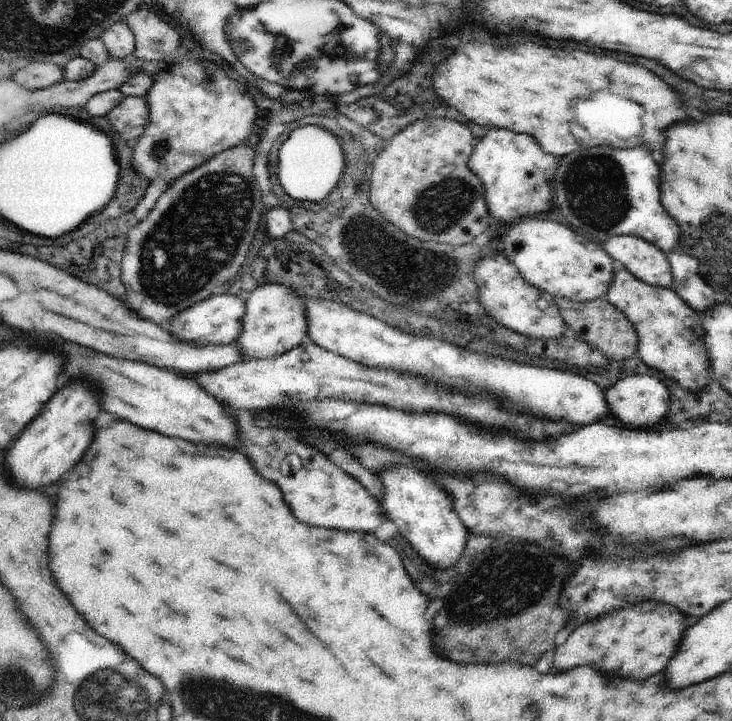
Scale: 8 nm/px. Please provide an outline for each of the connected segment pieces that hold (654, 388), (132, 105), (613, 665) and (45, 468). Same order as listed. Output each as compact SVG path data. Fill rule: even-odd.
M656 373L644 376L630 376L626 380L620 380L612 386L607 386L604 390L610 414L614 414L614 418L618 418L626 428L632 430L650 430L654 428L660 420L664 420L662 416L666 414L668 406L670 406L670 388L666 384L662 384Z
M125 97L107 116L118 138L128 144L135 143L149 121L148 102L145 98Z
M646 601L639 605L631 605L626 609L614 610L603 617L586 620L584 626L576 628L568 636L564 646L556 648L556 658L554 658L550 672L564 672L574 666L594 666L596 664L608 676L620 676L628 680L646 680L648 676L658 674L666 668L668 660L674 656L674 650L678 648L682 640L682 632L684 632L684 616L676 608L666 606L666 604Z
M82 382L64 386L46 406L44 412L28 424L16 444L6 454L6 472L18 488L46 488L70 470L86 452L94 436L94 418L98 414L98 398ZM46 482L46 484L44 484Z

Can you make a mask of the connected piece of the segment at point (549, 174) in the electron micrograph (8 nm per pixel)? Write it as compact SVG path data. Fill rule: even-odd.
M494 127L476 142L468 165L482 180L488 212L500 224L512 225L518 218L547 216L553 209L555 190L552 180L558 170L558 159L546 154L532 136Z

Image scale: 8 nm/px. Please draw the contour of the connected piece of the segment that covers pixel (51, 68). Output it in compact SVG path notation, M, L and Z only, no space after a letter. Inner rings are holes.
M34 62L21 69L17 69L11 75L11 79L17 82L23 89L29 91L42 90L62 82L63 69L54 63Z

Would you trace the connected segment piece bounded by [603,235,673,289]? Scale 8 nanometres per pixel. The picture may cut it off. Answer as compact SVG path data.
M632 235L610 237L604 250L614 262L646 284L668 287L673 283L671 264L666 253L643 238Z

